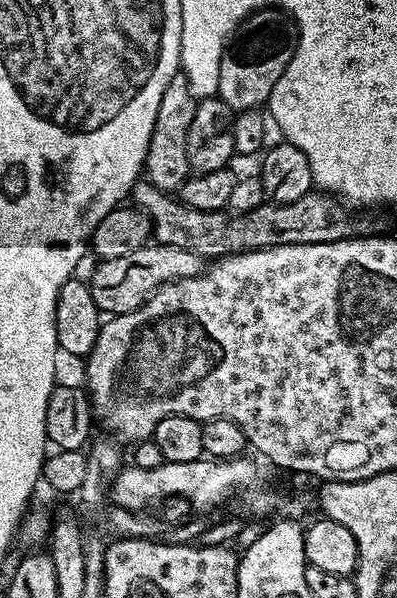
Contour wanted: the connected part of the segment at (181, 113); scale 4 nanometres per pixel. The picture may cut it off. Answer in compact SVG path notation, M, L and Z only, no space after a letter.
M183 74L170 78L166 94L162 94L162 102L158 102L158 118L154 118L143 175L149 184L165 194L179 193L180 187L188 181L190 169L186 158L186 134L190 134L190 122L194 122L197 103L198 98L192 93L188 78Z

